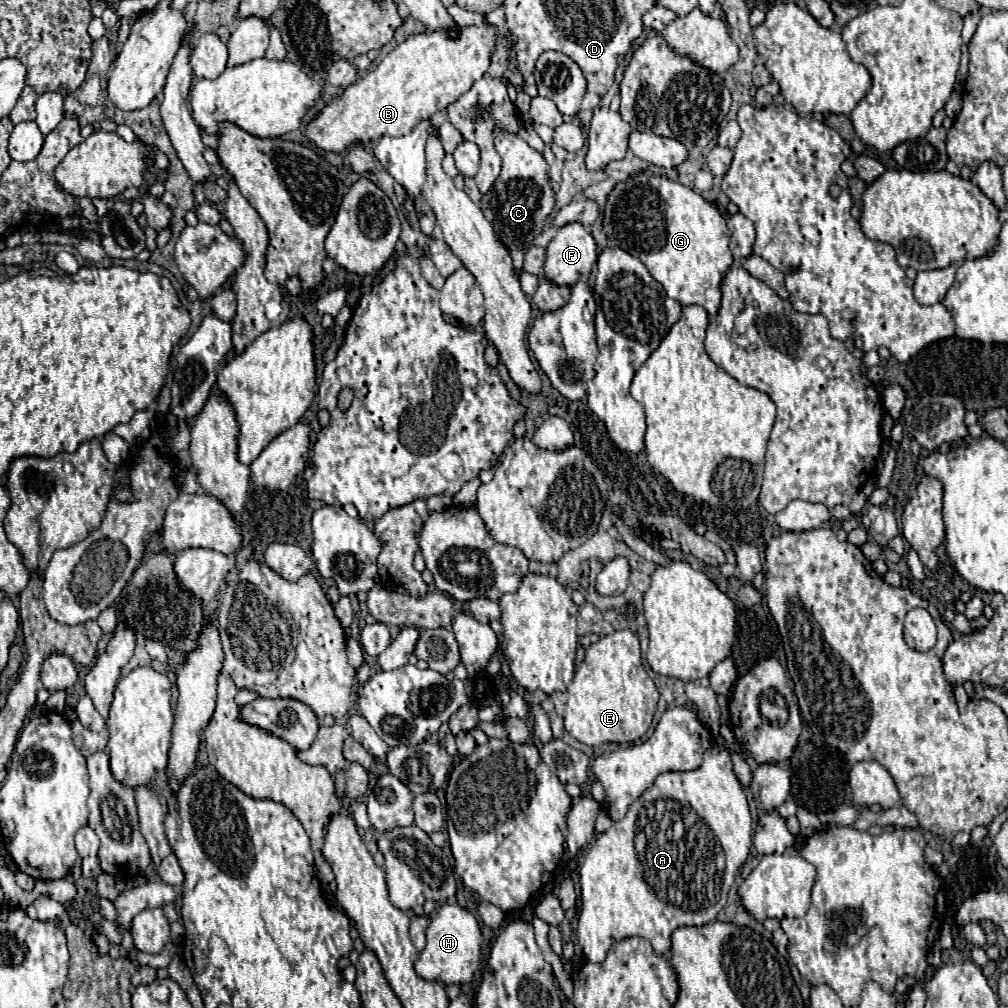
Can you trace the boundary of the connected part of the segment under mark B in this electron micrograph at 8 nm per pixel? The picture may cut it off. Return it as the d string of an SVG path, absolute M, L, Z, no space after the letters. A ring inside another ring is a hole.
M482 21L480 25L458 25L454 27L454 33L456 35L452 37L450 29L438 29L410 35L406 41L396 45L372 73L366 73L358 83L346 87L340 97L326 105L324 111L308 123L306 135L324 151L342 151L352 143L376 141L382 135L400 137L404 133L410 133L420 121L430 119L436 111L446 109L462 93L466 93L474 81L478 81L486 73L486 69L490 67L492 53L496 49L494 29L486 21Z

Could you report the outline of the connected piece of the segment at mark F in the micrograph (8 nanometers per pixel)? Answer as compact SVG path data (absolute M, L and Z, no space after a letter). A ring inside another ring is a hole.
M582 223L560 227L546 249L544 275L558 285L574 285L592 275L598 261L596 241Z

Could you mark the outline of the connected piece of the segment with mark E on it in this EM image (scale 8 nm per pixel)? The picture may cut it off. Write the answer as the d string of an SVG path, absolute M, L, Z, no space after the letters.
M630 629L604 635L586 649L586 657L568 685L564 727L586 745L636 743L650 729L658 691L642 665L638 635Z

